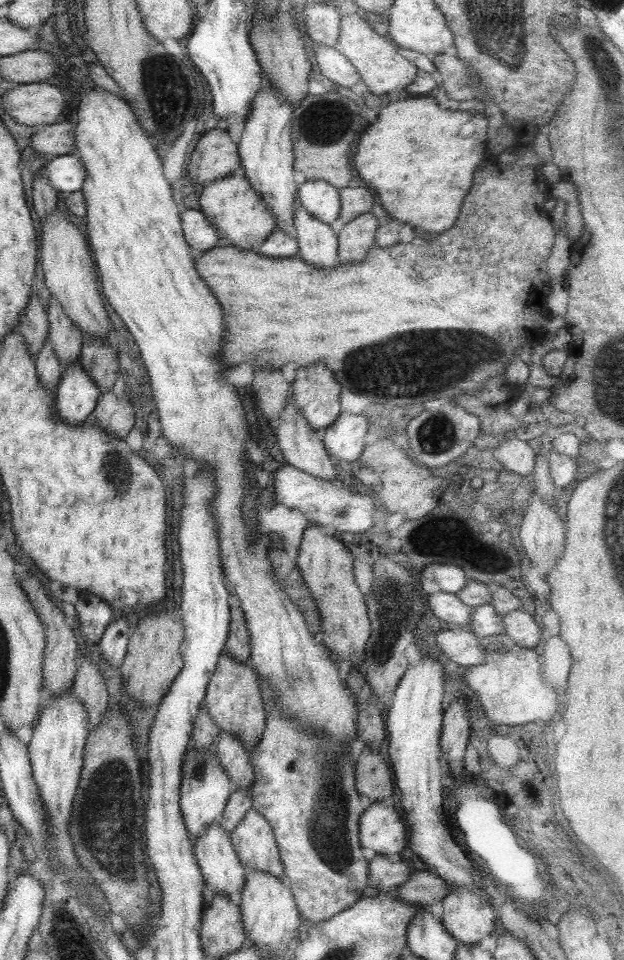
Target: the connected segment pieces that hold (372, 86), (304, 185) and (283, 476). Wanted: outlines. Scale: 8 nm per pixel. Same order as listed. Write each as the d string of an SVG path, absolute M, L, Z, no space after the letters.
M355 13L340 17L338 35L332 47L357 71L360 82L365 86L367 98L402 91L414 81L417 73L417 68L411 65L404 55L399 56L396 53L397 46L394 43L389 43L383 36L377 35L364 18Z
M302 180L296 190L297 203L305 212L329 225L339 215L338 188L322 180Z
M284 465L277 468L271 474L273 479L273 498L275 504L282 504L289 508L296 508L306 518L306 522L312 522L327 535L334 535L338 532L366 531L374 521L376 502L372 494L355 492L341 486L339 482L331 480L321 480L320 477L309 476L308 473L301 472L296 468Z

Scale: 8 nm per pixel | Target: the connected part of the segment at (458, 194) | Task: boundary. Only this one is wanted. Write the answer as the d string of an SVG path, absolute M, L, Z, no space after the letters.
M407 97L389 102L377 113L377 120L359 136L351 150L350 164L365 186L377 194L381 208L392 220L409 224L424 237L438 236L455 222L477 164L487 155L496 156L515 140L510 126L502 119L501 110L492 102L485 108L485 114L488 116L473 110L442 109L433 97Z

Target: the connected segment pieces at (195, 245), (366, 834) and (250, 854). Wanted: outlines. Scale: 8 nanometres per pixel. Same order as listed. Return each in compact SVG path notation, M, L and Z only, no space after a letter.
M185 209L180 213L181 233L194 254L204 253L218 244L218 232L200 210Z
M375 802L358 818L358 843L375 854L400 855L407 838L404 818L393 809L392 802Z
M249 809L228 835L245 869L268 872L284 880L274 834L259 812Z

